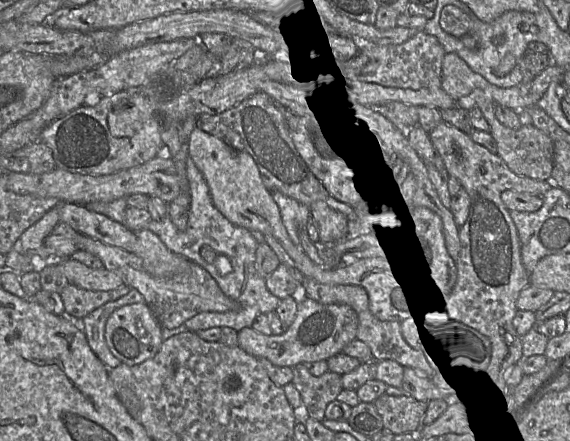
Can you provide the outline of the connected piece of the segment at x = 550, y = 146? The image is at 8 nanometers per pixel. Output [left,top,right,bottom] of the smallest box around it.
[468,89,554,180]

